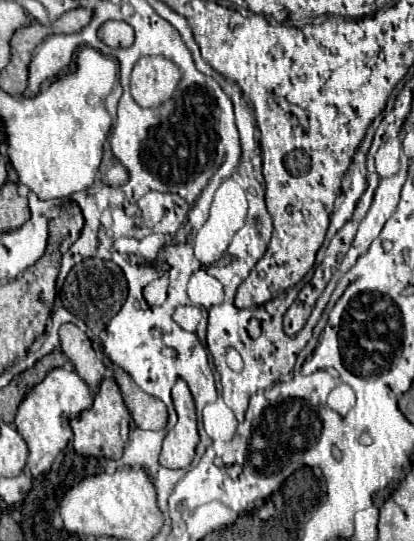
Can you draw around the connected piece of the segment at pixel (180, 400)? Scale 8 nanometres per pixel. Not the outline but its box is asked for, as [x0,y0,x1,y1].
[159,378,198,469]

